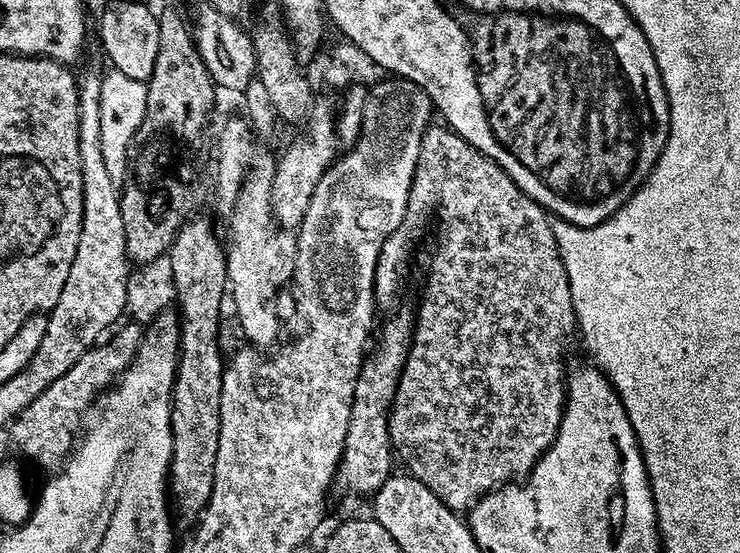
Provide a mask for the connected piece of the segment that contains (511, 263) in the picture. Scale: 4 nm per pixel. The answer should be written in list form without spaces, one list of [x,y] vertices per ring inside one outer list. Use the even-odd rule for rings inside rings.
[[[430,126],[424,131],[422,150],[418,154],[418,166],[412,179],[412,189],[408,199],[408,213],[380,251],[376,267],[376,303],[381,309],[388,308],[400,292],[400,283],[408,272],[408,259],[412,256],[412,239],[416,231],[428,220],[428,215],[436,208],[436,249],[432,252],[432,269],[428,272],[428,281],[424,284],[424,297],[420,300],[420,313],[414,316],[412,348],[408,351],[408,360],[394,394],[392,413],[388,415],[388,433],[392,439],[395,455],[405,464],[407,475],[418,479],[428,486],[453,511],[467,513],[488,492],[502,488],[506,484],[520,482],[532,471],[532,467],[544,456],[544,452],[556,441],[560,423],[564,417],[566,399],[566,371],[564,372],[564,355],[572,344],[572,335],[577,335],[576,311],[570,294],[570,278],[566,266],[560,257],[554,234],[550,230],[550,216],[534,202],[490,157],[470,146],[447,126]]]

